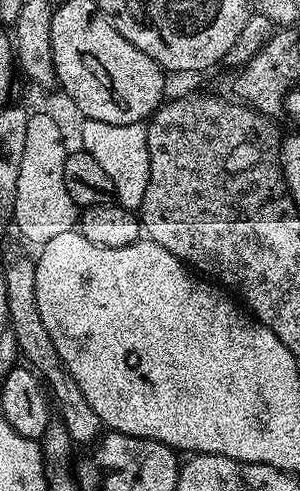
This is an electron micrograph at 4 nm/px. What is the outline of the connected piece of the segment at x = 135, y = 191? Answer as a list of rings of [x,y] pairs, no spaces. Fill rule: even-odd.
[[[85,118],[82,127],[83,150],[93,155],[100,167],[107,172],[114,187],[117,204],[126,209],[139,210],[148,187],[151,163],[148,159],[147,131],[145,126],[136,124],[110,124]]]

